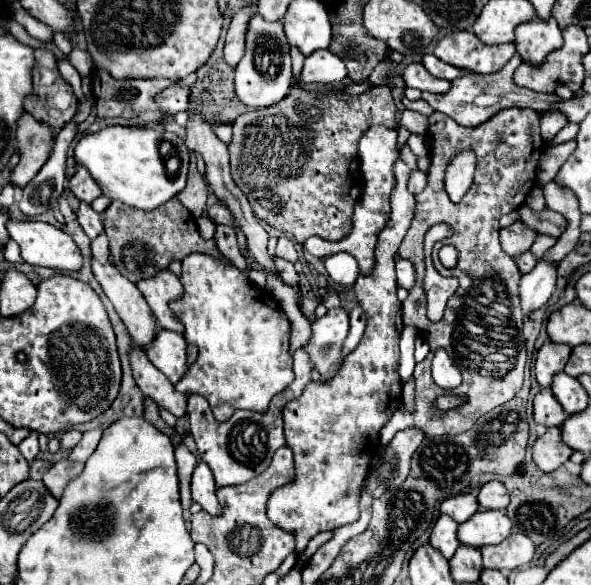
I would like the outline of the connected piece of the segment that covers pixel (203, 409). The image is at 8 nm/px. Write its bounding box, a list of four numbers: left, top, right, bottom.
[187,349,311,487]

